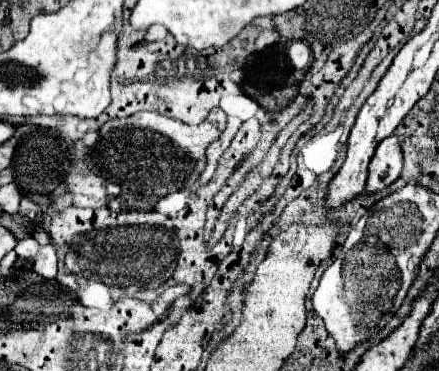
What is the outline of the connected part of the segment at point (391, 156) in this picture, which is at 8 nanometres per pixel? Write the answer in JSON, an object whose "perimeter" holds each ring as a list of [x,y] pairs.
{"perimeter":[[[391,134],[377,146],[377,150],[371,158],[365,192],[367,194],[381,192],[383,188],[387,188],[389,184],[393,184],[399,178],[401,168],[403,168],[403,156],[401,156],[399,140],[395,134]]]}

